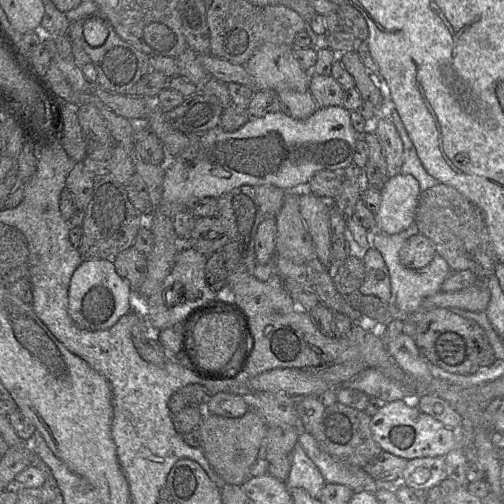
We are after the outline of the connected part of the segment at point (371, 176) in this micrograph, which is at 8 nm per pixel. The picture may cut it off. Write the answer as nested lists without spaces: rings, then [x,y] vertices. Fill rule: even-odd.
[[[374,131],[359,135],[368,147],[368,160],[363,169],[363,186],[381,192],[387,180],[387,164],[379,139]]]

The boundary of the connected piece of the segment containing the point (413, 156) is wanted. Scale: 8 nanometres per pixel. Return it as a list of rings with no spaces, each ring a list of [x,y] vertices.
[[[389,104],[387,112],[388,117],[395,125],[403,142],[403,164],[399,174],[412,175],[419,182],[420,193],[437,185],[439,181],[432,177],[423,167],[417,155],[416,148],[408,136],[397,110]]]

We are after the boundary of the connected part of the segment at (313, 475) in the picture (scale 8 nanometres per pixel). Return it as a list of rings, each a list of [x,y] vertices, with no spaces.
[[[296,443],[290,454],[291,470],[287,481],[287,487],[291,490],[295,487],[302,488],[312,497],[318,498],[326,481],[316,467],[316,465],[307,456],[303,446]]]

